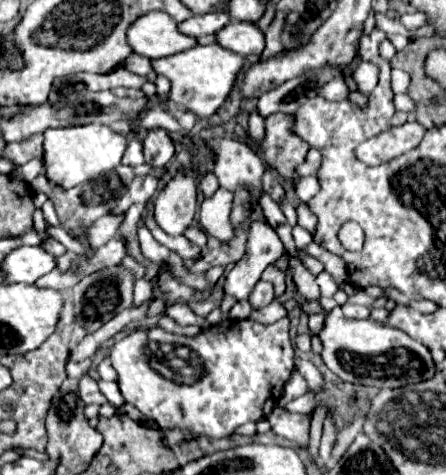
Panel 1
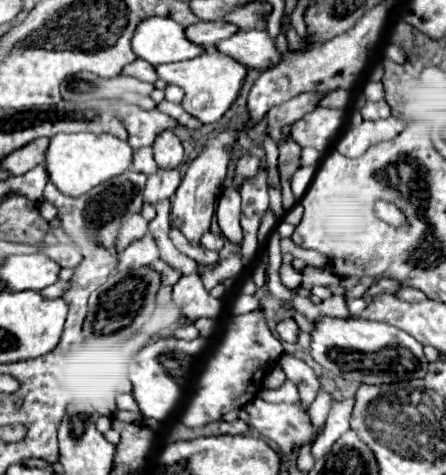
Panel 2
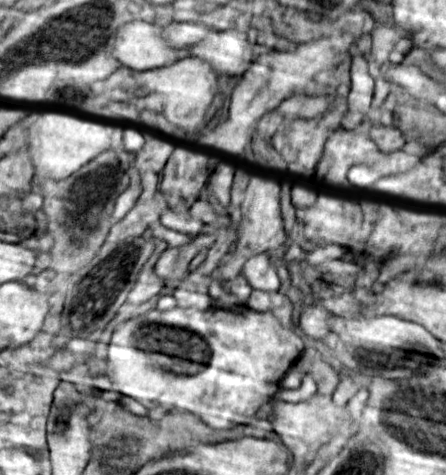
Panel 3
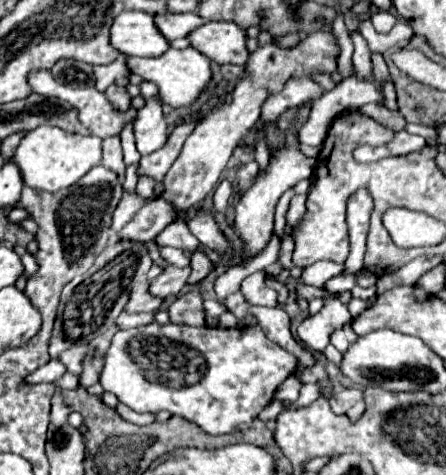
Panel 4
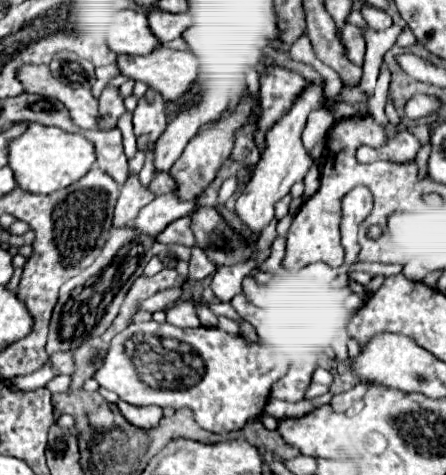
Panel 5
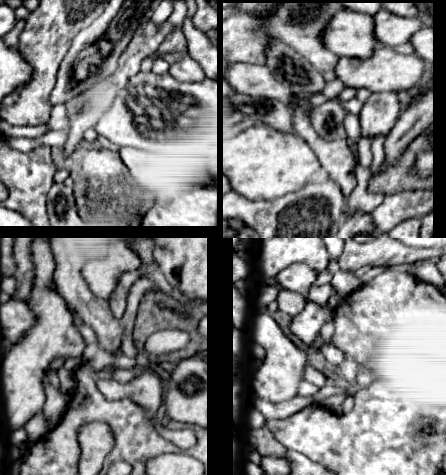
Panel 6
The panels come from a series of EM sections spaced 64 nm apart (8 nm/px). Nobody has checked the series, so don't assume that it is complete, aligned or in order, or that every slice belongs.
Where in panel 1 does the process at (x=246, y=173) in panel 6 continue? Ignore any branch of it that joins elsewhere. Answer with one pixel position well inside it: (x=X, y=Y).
(x=71, y=156)

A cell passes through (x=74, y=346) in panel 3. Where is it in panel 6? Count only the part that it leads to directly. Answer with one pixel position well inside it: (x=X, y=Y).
(x=58, y=120)

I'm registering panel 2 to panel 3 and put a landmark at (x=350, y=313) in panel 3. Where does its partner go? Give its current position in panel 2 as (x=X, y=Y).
(x=331, y=318)

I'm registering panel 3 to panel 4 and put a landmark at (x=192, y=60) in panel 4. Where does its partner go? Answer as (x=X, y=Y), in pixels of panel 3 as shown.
(x=190, y=71)

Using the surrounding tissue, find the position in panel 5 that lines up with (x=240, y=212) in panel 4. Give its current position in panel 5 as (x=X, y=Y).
(x=240, y=212)

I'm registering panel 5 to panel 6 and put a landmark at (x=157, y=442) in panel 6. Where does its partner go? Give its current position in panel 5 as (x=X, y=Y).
(x=408, y=205)

